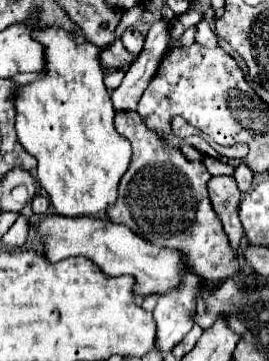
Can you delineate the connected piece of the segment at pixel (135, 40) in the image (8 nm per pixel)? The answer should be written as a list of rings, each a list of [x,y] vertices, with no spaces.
[[[127,28],[127,30],[121,34],[121,42],[125,44],[125,48],[127,48],[133,56],[137,56],[137,54],[141,52],[143,40],[145,40],[145,38],[143,38],[137,30],[133,30],[133,28]]]

